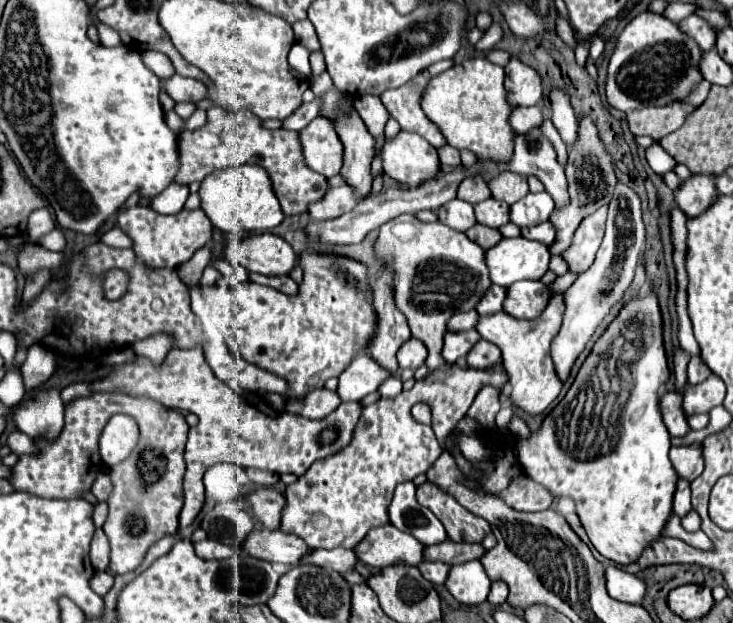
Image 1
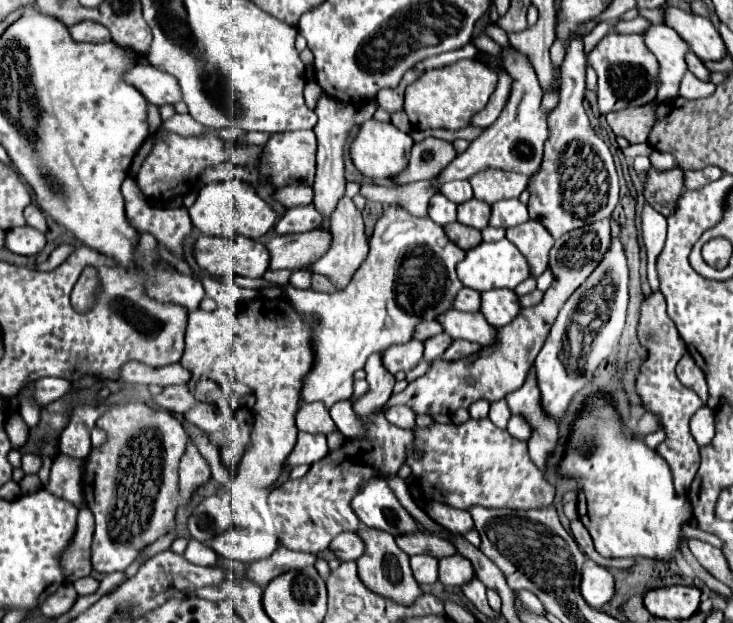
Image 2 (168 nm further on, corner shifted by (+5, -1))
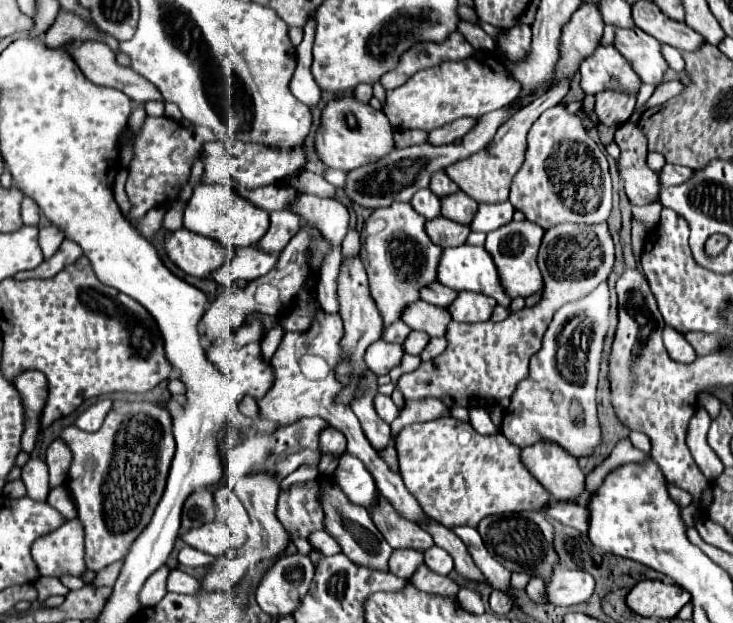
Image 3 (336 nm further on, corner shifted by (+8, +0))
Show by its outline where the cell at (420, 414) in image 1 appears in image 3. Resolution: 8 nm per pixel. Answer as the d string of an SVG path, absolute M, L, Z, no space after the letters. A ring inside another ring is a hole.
M377 395L377 399L375 399L375 407L377 407L377 415L381 415L381 419L385 421L385 423L393 423L393 419L397 419L399 417L399 407L393 403L393 399L391 397L387 397L387 395Z

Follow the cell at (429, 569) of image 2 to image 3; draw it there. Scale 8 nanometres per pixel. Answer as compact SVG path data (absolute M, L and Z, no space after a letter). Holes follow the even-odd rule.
M415 549L393 551L393 559L389 561L391 573L397 577L403 577L403 579L411 579L419 565L423 565L423 553L415 551Z

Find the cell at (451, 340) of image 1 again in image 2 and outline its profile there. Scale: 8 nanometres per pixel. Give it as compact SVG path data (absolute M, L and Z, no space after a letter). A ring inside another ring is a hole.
M436 334L432 338L428 338L424 342L424 360L426 362L432 362L436 358L440 358L444 354L444 350L450 346L452 338L448 334Z

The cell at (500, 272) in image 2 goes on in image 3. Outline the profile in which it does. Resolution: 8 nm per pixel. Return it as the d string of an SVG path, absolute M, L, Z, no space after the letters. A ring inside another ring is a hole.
M459 245L453 249L445 249L441 255L441 263L437 269L437 279L439 283L455 289L455 291L475 291L475 293L483 293L489 297L495 297L497 303L504 307L509 307L511 297L507 295L505 287L501 285L499 273L497 273L497 265L493 261L493 257L489 255L489 251L485 247L475 247L475 245Z

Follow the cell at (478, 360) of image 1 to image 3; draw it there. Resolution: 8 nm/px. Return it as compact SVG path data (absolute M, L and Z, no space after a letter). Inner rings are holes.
M445 337L431 339L431 341L429 341L429 347L425 347L425 351L421 353L421 359L423 359L423 361L435 359L435 357L441 355L445 349L447 349L447 339L445 339Z

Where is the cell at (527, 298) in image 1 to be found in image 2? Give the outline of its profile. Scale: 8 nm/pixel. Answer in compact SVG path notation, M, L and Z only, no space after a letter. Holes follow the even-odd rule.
M506 288L482 292L480 312L488 320L488 324L492 324L494 328L500 328L518 316L520 312L518 296Z

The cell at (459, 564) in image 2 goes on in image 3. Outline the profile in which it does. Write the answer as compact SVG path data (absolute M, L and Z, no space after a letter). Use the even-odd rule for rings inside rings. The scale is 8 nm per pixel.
M431 547L429 551L425 551L425 563L437 575L449 575L453 569L451 555L441 547Z

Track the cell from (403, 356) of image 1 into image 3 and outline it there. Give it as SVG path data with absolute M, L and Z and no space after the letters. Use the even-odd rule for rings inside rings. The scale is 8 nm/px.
M379 339L373 345L369 345L369 349L365 351L365 363L375 375L387 375L393 367L401 363L403 355L405 349L401 345Z

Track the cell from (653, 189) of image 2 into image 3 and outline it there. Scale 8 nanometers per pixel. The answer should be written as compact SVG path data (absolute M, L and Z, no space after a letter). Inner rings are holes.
M621 125L615 133L621 149L619 171L625 179L625 193L633 205L649 205L659 201L661 179L657 171L647 167L647 139L637 125Z

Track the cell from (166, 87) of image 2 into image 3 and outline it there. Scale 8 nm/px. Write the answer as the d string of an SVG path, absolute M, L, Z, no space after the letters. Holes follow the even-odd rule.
M85 41L85 43L69 43L69 45L65 45L65 49L73 55L73 59L77 61L77 65L81 67L81 71L85 73L85 77L89 81L93 81L97 85L119 89L139 105L143 105L147 101L163 101L161 91L157 91L157 87L153 87L153 83L149 83L149 79L145 79L143 75L133 71L133 67L123 67L117 63L115 53L109 49L109 45L99 43L99 41Z

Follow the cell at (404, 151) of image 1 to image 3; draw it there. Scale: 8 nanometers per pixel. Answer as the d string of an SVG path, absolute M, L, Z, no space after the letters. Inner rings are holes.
M343 97L331 101L323 109L321 127L315 135L315 149L327 167L347 173L389 155L395 149L393 127L383 111L377 111L371 105L357 101L355 97Z

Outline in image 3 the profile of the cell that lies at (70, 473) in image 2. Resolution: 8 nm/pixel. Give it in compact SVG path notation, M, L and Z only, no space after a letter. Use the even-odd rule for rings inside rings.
M65 485L53 487L53 489L49 491L47 503L53 505L57 511L61 511L61 513L65 515L65 519L73 519L73 517L77 517L77 509L75 509L73 499L71 499L71 495L69 495L69 491L67 491Z

